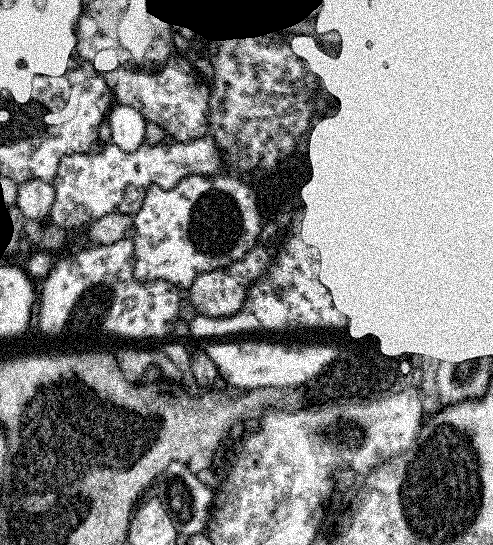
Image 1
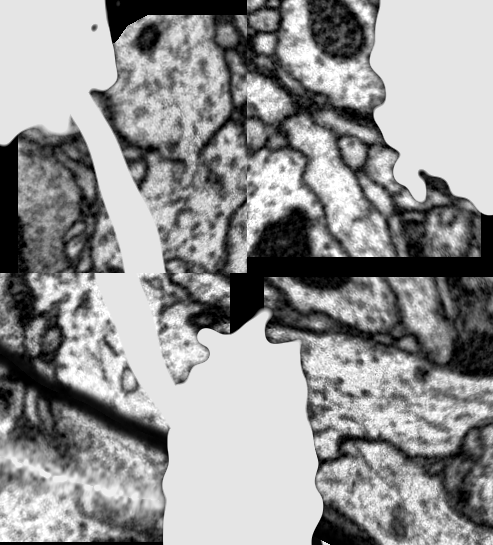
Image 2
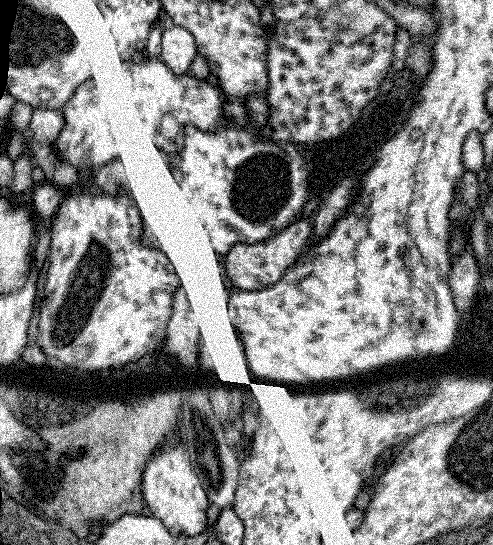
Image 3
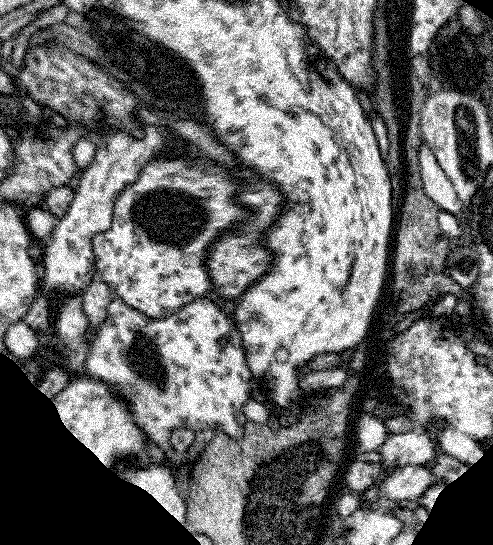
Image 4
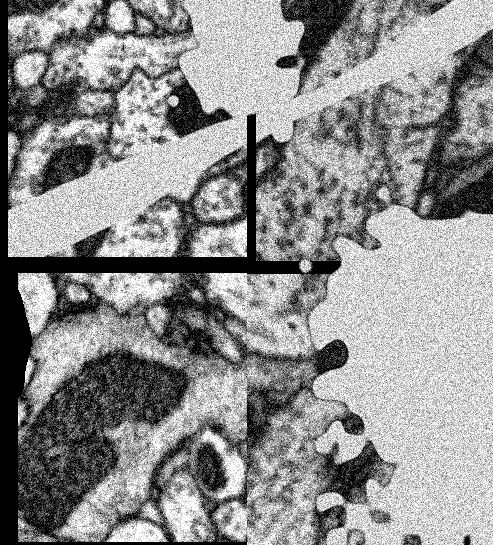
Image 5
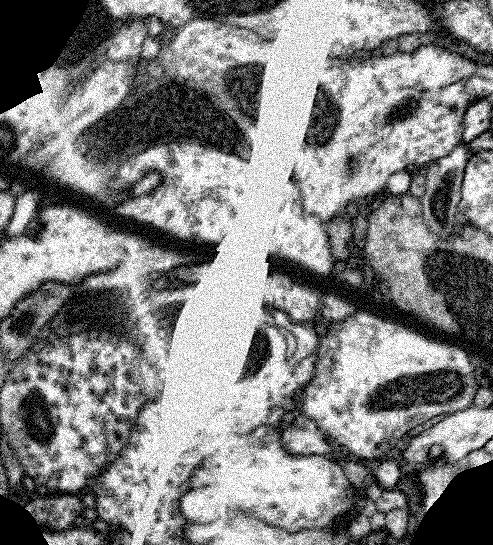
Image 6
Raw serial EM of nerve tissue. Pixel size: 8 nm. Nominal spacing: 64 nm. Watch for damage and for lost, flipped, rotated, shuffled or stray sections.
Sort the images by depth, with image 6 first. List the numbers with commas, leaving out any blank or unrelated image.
6, 3, 1, 5, 4, 2

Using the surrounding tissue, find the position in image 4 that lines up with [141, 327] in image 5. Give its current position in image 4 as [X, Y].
[255, 429]

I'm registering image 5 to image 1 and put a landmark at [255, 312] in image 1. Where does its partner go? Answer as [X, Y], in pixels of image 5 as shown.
[261, 218]

